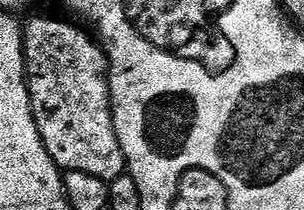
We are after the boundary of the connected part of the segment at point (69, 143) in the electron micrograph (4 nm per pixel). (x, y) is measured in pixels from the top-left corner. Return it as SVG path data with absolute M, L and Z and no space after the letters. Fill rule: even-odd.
M35 16L23 24L23 53L27 59L27 89L31 109L37 130L45 142L45 150L58 168L64 173L93 174L93 178L115 182L119 175L127 172L127 159L113 126L107 54L102 43L86 27L83 28L67 20L58 20L55 16Z

